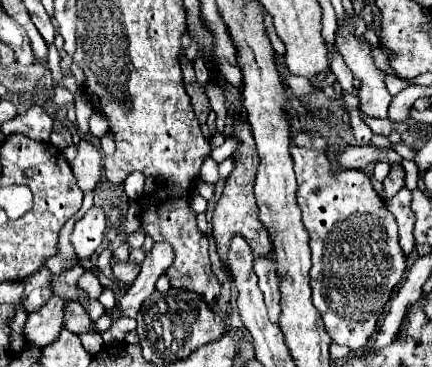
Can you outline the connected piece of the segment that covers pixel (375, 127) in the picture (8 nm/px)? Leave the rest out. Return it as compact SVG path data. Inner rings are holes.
M360 109L359 116L371 128L374 134L382 134L388 137L392 132L402 134L410 131L410 128L405 123L393 123L389 118L373 118L365 114Z

